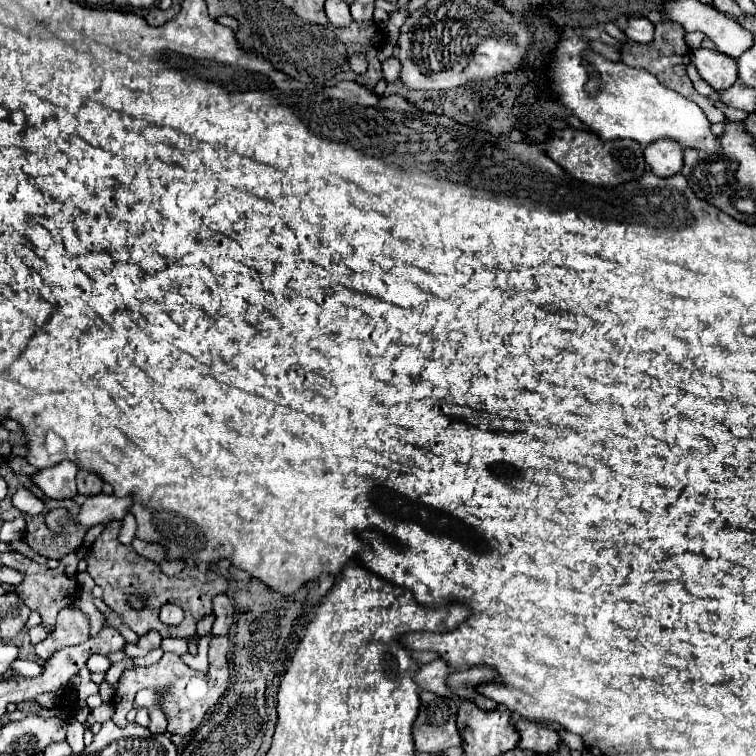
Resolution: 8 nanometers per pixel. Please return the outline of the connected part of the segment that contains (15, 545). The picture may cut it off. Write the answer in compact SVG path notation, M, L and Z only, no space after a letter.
M13 541L9 545L10 549L14 552L18 552L33 561L36 561L40 564L46 564L48 559L42 555L38 555L29 547L29 545L24 541Z

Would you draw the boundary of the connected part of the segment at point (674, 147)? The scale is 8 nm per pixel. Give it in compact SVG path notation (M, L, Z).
M660 139L658 143L648 145L644 157L656 177L672 177L684 167L680 145L670 139Z

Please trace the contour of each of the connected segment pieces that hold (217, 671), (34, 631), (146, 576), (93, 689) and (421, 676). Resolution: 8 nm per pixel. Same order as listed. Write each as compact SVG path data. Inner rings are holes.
M226 635L212 637L208 673L200 673L200 671L190 669L176 653L164 653L164 657L156 665L150 665L150 667L126 669L120 677L120 681L118 681L118 689L116 689L114 699L112 699L114 709L116 709L116 713L112 717L114 723L118 727L126 725L126 715L132 709L134 695L136 695L138 689L142 689L142 687L168 687L166 692L161 694L164 699L161 709L168 720L167 732L170 735L188 735L188 733L192 733L204 721L204 715L208 713L208 709L212 709L218 703L218 699L224 695L224 691L228 689L228 685L232 681L228 651L230 651L230 641L228 641Z
M40 623L40 625L34 625L34 627L28 631L28 637L30 637L30 643L32 643L32 645L44 641L48 635L50 635L50 629L48 629L46 625L42 625L42 623Z
M122 521L118 523L110 523L110 527L106 527L102 531L102 535L96 539L96 547L92 545L90 553L86 555L86 563L88 563L88 573L92 575L92 579L96 581L96 585L100 585L104 589L104 603L116 611L124 623L138 635L144 635L144 627L146 633L156 629L162 637L188 637L196 633L196 623L212 613L212 599L220 593L228 591L228 579L214 573L214 571L200 571L196 567L184 567L178 575L168 577L166 573L162 573L160 565L138 555L134 551L132 545L122 545L118 541L118 533L120 533ZM130 595L138 595L144 597L144 607L142 609L134 609L128 603ZM166 603L174 603L178 607L184 609L184 621L178 627L170 627L164 625L158 619L160 607Z
M84 667L78 675L82 677L82 685L78 687L78 695L80 695L80 699L86 699L86 697L96 695L96 693L100 691L100 687L98 687L96 683L92 683L92 681L90 681L90 671L88 671L86 667Z
M436 659L432 663L426 663L420 667L418 675L414 677L414 681L418 683L420 689L432 691L436 695L448 695L448 687L446 687L446 679L452 673L450 665L444 659Z

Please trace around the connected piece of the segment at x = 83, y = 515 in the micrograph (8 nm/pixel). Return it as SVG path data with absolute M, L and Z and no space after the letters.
M92 495L82 505L82 511L76 517L76 523L82 525L98 525L98 523L110 523L114 519L122 519L132 507L132 497L116 497L116 495Z

